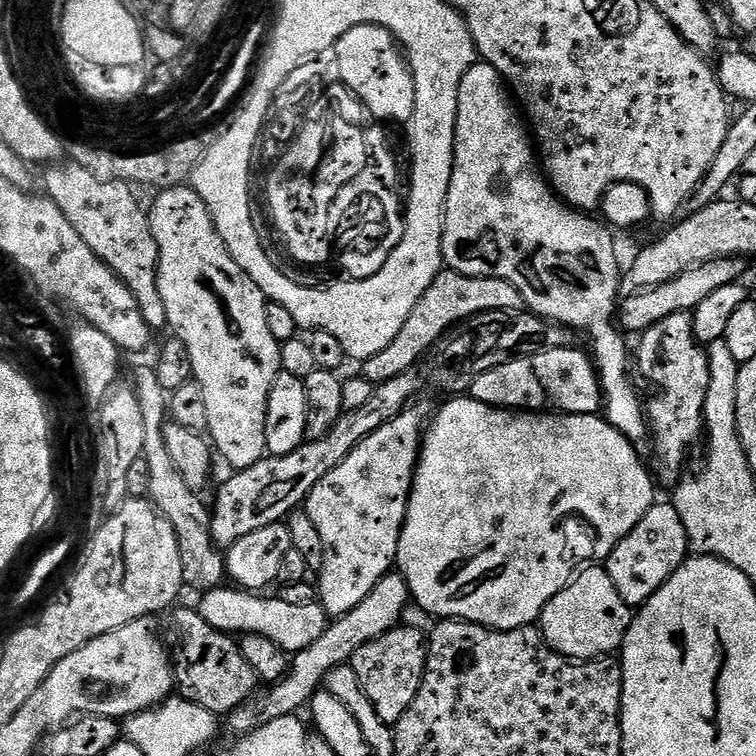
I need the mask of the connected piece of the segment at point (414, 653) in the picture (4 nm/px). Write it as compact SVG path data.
M405 626L392 628L382 638L374 638L374 642L366 642L350 661L354 674L358 674L358 682L362 682L362 690L366 698L374 705L374 711L382 722L395 725L410 710L410 702L418 698L418 690L424 681L424 671L428 665L429 637L418 629Z

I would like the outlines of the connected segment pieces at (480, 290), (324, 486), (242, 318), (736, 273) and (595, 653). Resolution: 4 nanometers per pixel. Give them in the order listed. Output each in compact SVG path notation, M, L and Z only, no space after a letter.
M441 270L434 278L430 290L426 290L422 298L418 298L418 306L410 310L410 318L406 318L406 326L398 330L394 342L390 342L390 346L386 346L382 354L374 354L374 358L363 361L362 375L373 386L390 382L390 378L398 378L398 374L413 371L417 367L416 363L436 343L439 345L449 335L447 332L455 324L460 324L463 320L475 321L486 312L523 312L525 308L526 305L519 290L502 278L463 276L461 272Z
M419 406L404 409L402 415L386 422L374 434L370 434L342 462L342 466L334 466L318 486L309 494L306 511L310 522L318 526L318 534L322 534L324 547L324 567L319 569L318 601L325 608L329 618L339 618L350 614L362 598L378 586L383 576L393 571L396 562L396 551L402 534L402 526L408 509L408 495L412 493L412 473L416 471L416 461L420 459L422 433L426 428L426 416Z
M181 186L157 191L155 196L156 201L153 202L152 208L150 204L147 213L148 221L154 234L154 242L158 242L158 294L162 294L162 306L166 306L167 327L169 329L173 328L176 331L173 332L175 339L181 340L186 346L186 350L190 350L192 375L198 382L198 386L202 386L202 398L206 402L207 435L210 437L211 447L218 453L219 459L221 456L229 464L229 469L249 468L258 463L259 460L265 459L268 452L266 410L268 409L270 390L282 371L280 364L282 344L281 341L274 338L274 334L270 334L270 325L266 322L266 310L268 309L269 301L265 300L262 290L258 290L258 286L254 286L254 282L244 273L242 266L238 266L238 262L234 262L234 258L230 258L230 250L226 250L226 242L222 242L222 238L210 218L210 210L206 210L206 202L202 202L202 198L197 192L190 186Z
M740 258L711 260L705 264L698 264L695 268L687 268L682 275L674 277L662 286L652 288L649 292L623 297L618 304L619 327L625 333L639 334L662 322L662 318L670 318L670 314L692 312L702 302L702 298L710 298L710 294L714 294L718 286L737 283L744 272L744 264L745 261Z
M588 566L558 595L550 598L542 610L538 627L543 643L553 652L559 652L577 662L599 660L611 657L623 649L633 615L633 609L622 602L622 594L614 590L610 574L603 567Z

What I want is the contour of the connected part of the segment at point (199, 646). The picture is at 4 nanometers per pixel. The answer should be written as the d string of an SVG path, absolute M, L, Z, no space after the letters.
M195 607L179 608L175 609L176 632L180 635L180 645L174 648L175 691L183 699L201 704L211 712L233 712L257 691L258 681L254 670L250 670L250 662L242 658L239 643L227 632L219 632L207 625Z

